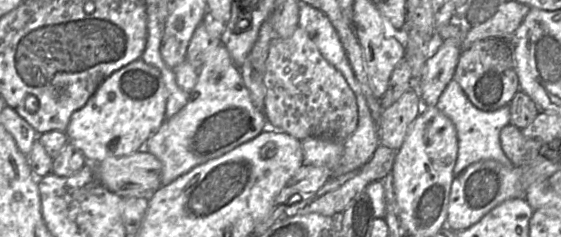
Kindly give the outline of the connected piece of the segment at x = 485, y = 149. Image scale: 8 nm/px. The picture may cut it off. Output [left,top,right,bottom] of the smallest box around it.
[436,79,514,178]

